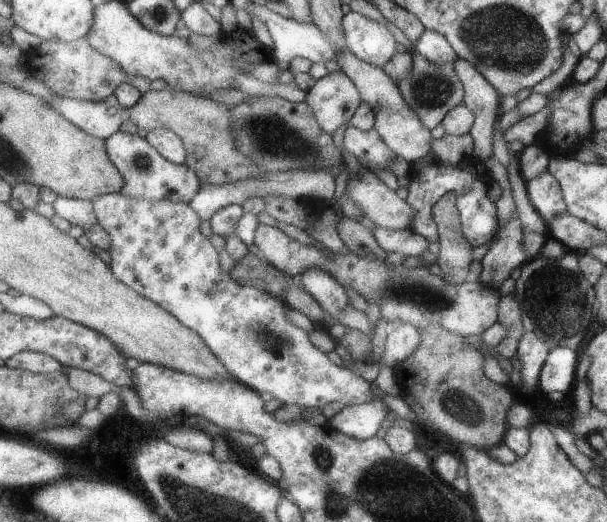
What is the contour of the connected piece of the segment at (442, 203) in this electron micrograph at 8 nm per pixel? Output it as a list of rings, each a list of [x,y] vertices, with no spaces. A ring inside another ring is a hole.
[[[444,194],[432,206],[440,251],[436,258],[440,277],[449,284],[465,283],[473,247],[464,238],[453,194]]]

